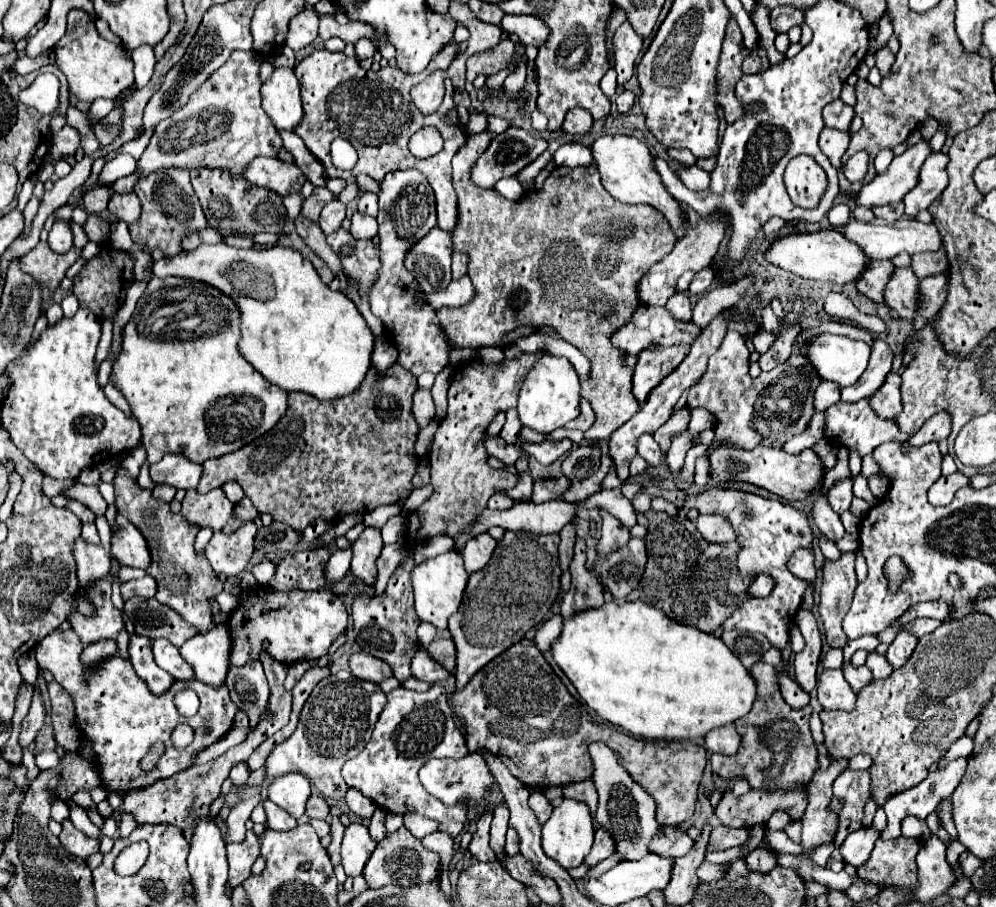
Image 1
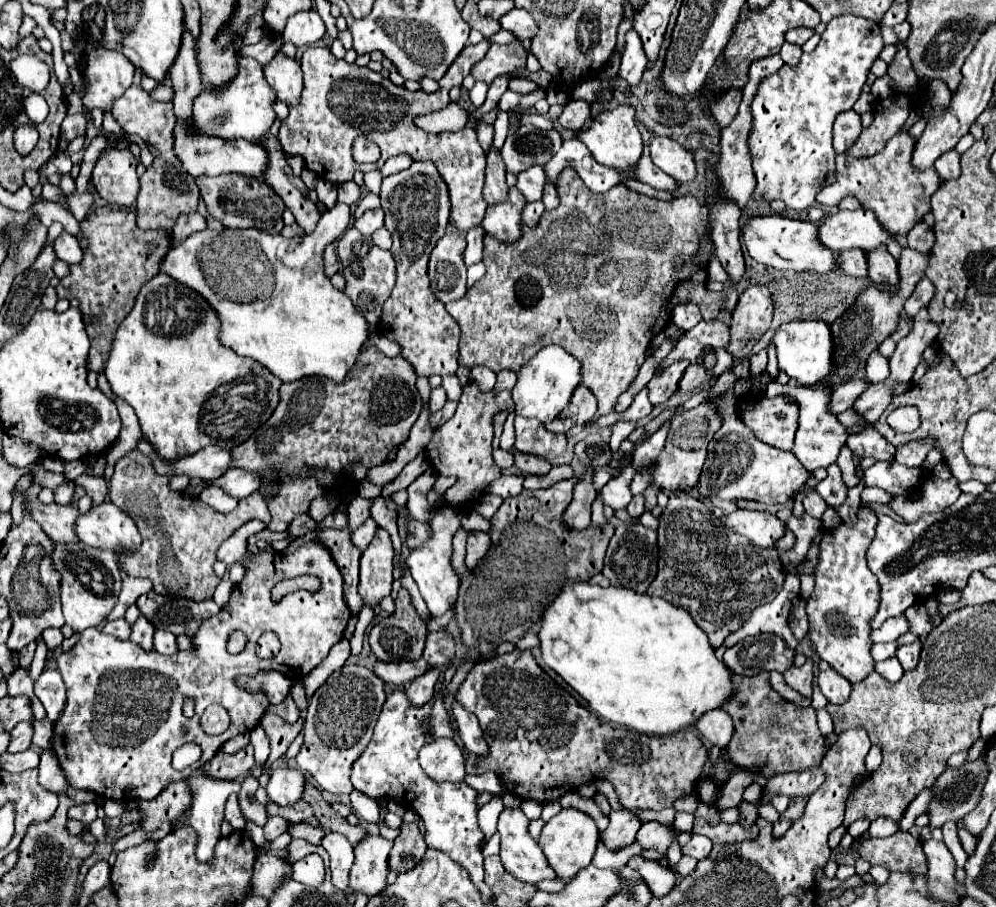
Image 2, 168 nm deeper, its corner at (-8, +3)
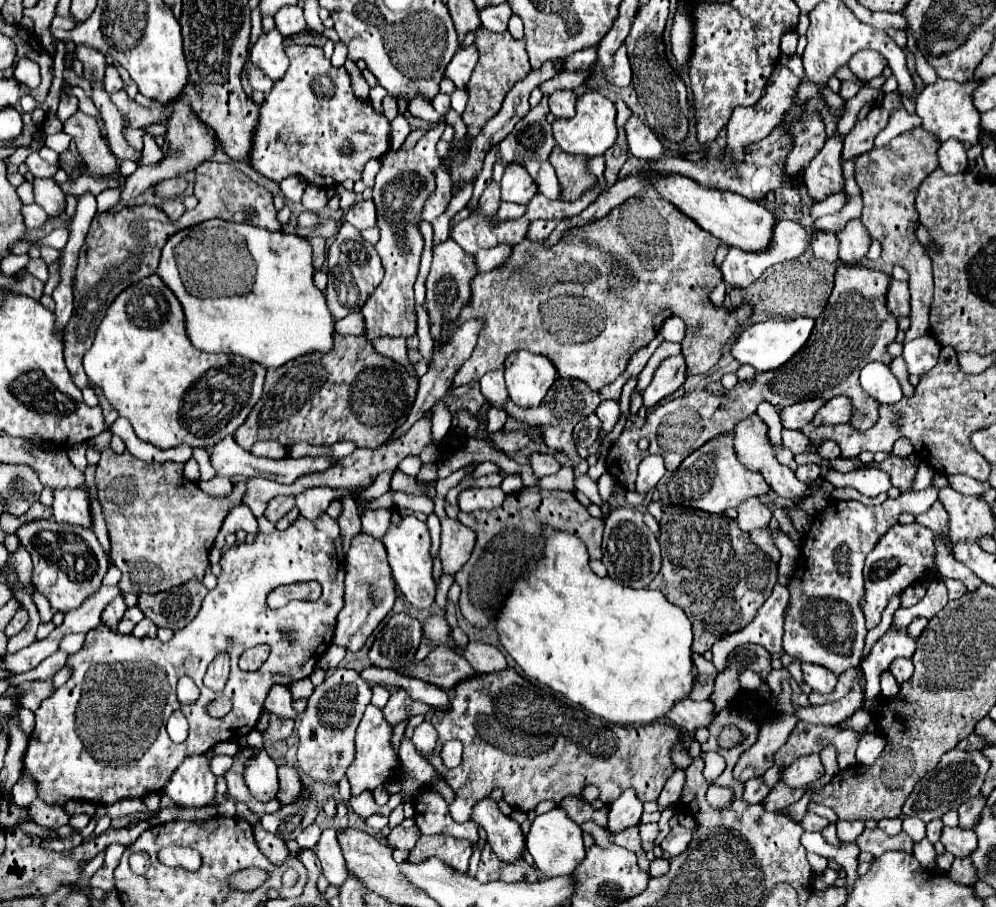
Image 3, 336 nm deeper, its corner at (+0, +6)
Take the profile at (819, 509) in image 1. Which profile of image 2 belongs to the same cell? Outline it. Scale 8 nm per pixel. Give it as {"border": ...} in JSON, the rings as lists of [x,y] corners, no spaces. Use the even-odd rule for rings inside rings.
{"border":[[[815,491],[803,499],[803,507],[805,507],[805,513],[809,513],[815,519],[821,519],[823,513],[829,509],[829,505],[825,505],[825,501]]]}

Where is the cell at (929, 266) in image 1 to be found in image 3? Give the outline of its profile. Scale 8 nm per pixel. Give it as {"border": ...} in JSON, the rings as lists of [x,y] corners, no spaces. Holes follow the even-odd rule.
{"border":[[[841,264],[835,270],[835,288],[829,296],[825,310],[815,320],[815,328],[809,336],[809,342],[785,366],[755,374],[751,382],[739,382],[733,390],[723,390],[723,394],[713,394],[705,388],[699,388],[689,396],[675,398],[671,402],[651,408],[643,428],[623,428],[621,436],[613,442],[605,458],[607,472],[613,474],[615,480],[627,490],[635,490],[637,466],[647,454],[661,454],[665,458],[667,470],[675,472],[691,452],[695,452],[701,444],[721,434],[729,434],[735,422],[753,414],[761,402],[769,402],[773,406],[783,408],[807,398],[829,400],[843,394],[849,400],[853,400],[851,406],[855,414],[851,416],[849,424],[861,432],[869,430],[879,418],[879,402],[861,388],[859,372],[869,362],[879,360],[883,364],[891,364],[893,360],[887,352],[887,346],[897,336],[897,320],[889,314],[885,306],[887,286],[889,276],[883,272],[863,268],[863,264]],[[641,438],[649,438],[647,454],[641,452],[637,446]]]}

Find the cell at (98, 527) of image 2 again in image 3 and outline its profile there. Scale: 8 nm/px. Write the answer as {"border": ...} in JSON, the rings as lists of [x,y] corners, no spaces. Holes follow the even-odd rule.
{"border":[[[53,490],[53,518],[57,522],[67,522],[73,526],[91,526],[89,496],[83,490]]]}

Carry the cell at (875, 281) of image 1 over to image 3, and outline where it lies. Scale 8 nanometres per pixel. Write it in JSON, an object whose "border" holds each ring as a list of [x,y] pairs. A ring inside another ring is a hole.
{"border":[[[815,230],[813,238],[811,238],[811,248],[813,248],[813,254],[817,258],[827,260],[827,262],[839,262],[835,234],[829,234],[829,232],[819,234],[819,230]]]}

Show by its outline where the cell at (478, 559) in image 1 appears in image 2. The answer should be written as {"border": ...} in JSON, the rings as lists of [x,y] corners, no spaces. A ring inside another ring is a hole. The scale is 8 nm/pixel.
{"border":[[[471,531],[467,539],[467,569],[473,569],[477,561],[489,551],[489,535],[485,531]]]}

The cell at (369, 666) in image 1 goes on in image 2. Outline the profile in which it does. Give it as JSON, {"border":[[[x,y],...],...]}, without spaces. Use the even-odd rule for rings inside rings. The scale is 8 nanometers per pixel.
{"border":[[[425,659],[399,661],[399,663],[375,661],[375,665],[373,665],[373,671],[377,673],[377,677],[389,685],[395,685],[395,687],[403,687],[405,683],[423,675],[427,669],[429,669],[429,663],[425,663]]]}

